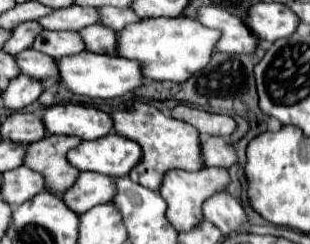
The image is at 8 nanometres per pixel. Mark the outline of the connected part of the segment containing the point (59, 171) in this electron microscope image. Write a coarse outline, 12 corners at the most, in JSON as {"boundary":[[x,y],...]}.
{"boundary":[[47,135],[25,145],[23,165],[61,195],[79,171],[65,159],[77,137]]}

